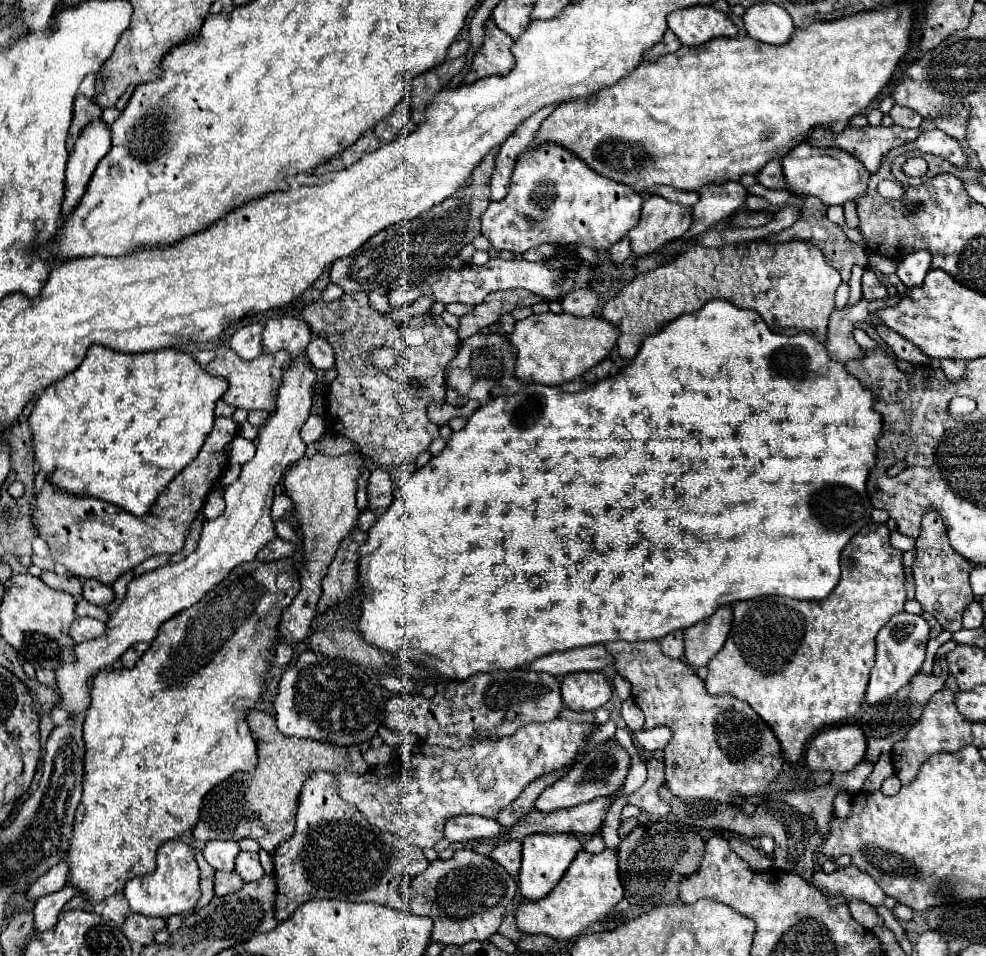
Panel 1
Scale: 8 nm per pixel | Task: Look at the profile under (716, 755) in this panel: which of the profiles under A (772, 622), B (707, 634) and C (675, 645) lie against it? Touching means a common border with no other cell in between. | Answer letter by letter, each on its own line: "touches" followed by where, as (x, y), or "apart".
A: touches (754, 711)
B: touches (688, 664)
C: touches (665, 655)

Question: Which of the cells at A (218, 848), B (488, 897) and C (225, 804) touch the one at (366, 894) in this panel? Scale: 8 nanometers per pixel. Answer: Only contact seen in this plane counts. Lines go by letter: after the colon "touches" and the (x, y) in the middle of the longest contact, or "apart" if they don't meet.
A: apart
B: touches (421, 871)
C: touches (297, 805)

